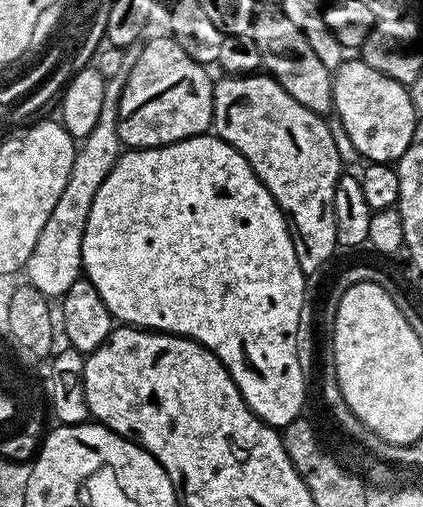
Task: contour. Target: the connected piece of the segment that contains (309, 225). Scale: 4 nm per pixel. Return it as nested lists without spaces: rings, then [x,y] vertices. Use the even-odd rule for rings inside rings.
[[[224,75],[221,78],[221,81],[217,80],[212,86],[212,129],[214,130],[215,136],[221,137],[227,145],[233,145],[250,163],[250,167],[258,180],[268,188],[270,195],[276,200],[278,208],[283,211],[292,230],[294,255],[298,255],[298,267],[302,267],[304,274],[312,275],[312,273],[318,272],[331,259],[332,252],[337,252],[338,249],[336,232],[334,231],[334,191],[338,187],[338,179],[342,175],[342,164],[339,159],[338,148],[334,147],[334,140],[330,133],[328,121],[321,114],[302,107],[302,103],[298,103],[298,99],[290,99],[290,95],[286,95],[286,91],[273,77],[267,75],[249,75],[246,77]]]

